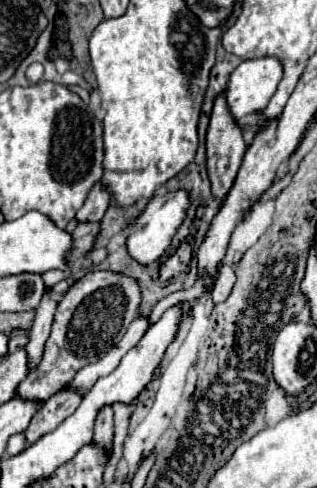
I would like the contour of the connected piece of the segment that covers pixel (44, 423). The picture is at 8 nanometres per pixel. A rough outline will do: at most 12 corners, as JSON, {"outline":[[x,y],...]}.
{"outline":[[59,390],[23,432],[33,444],[75,412],[81,396]]}

